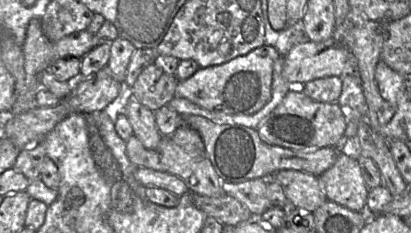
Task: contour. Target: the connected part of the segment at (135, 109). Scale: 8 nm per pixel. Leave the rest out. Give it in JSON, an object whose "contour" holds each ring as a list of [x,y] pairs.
{"contour":[[[132,94],[127,101],[125,115],[132,126],[133,135],[146,149],[155,149],[162,135],[156,127],[154,112],[142,105]]]}

